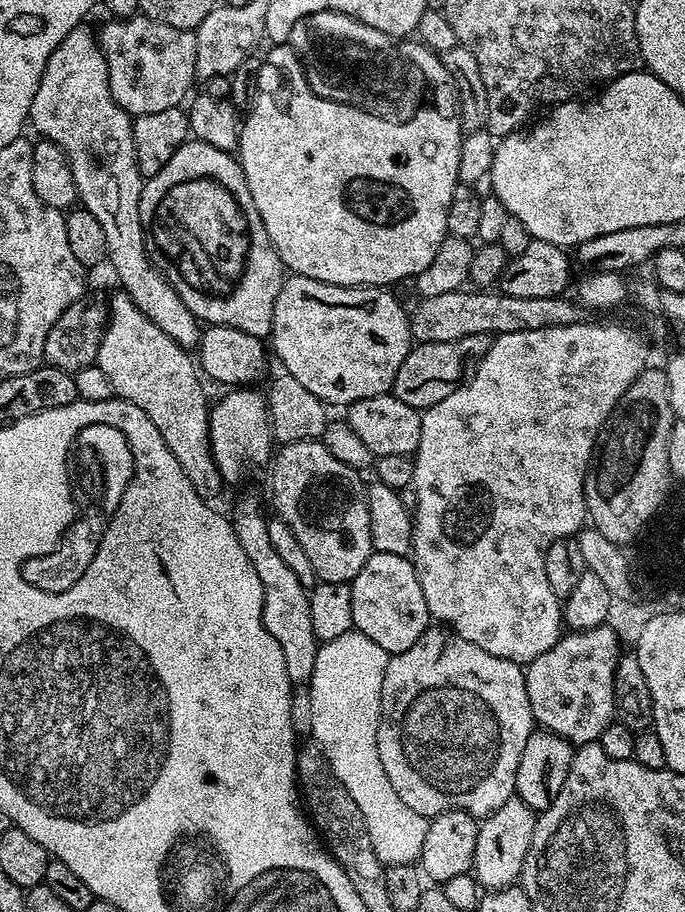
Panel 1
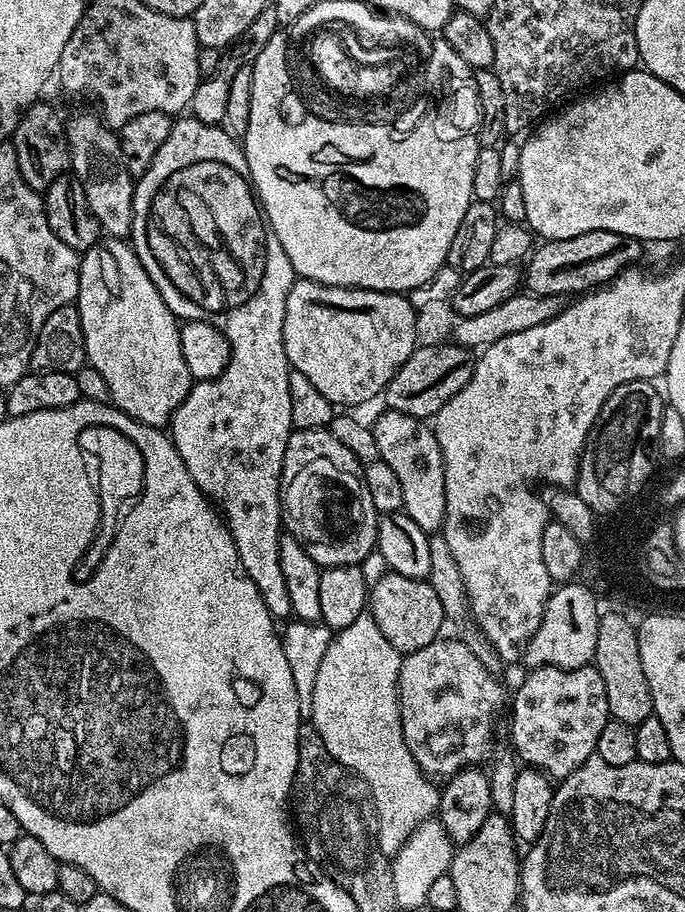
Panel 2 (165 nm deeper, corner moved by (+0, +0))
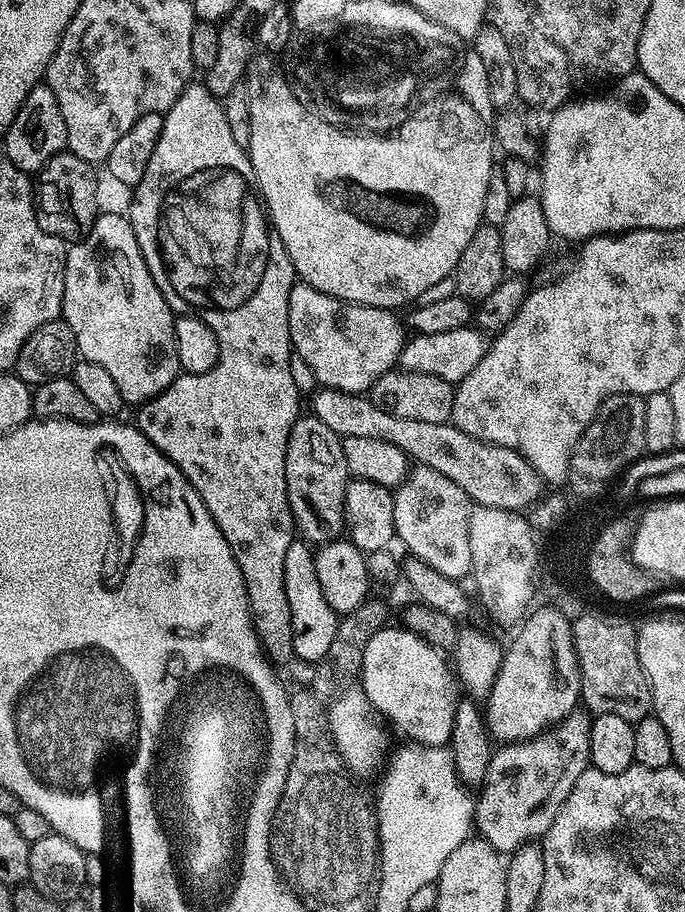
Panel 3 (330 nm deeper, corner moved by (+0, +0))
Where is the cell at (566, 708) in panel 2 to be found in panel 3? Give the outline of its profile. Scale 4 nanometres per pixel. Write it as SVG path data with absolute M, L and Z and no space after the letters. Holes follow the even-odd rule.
M544 730L531 739L504 742L491 753L488 772L475 801L474 828L505 854L535 838L543 837L566 802L574 782L590 767L590 738L576 736L567 744L556 730Z

